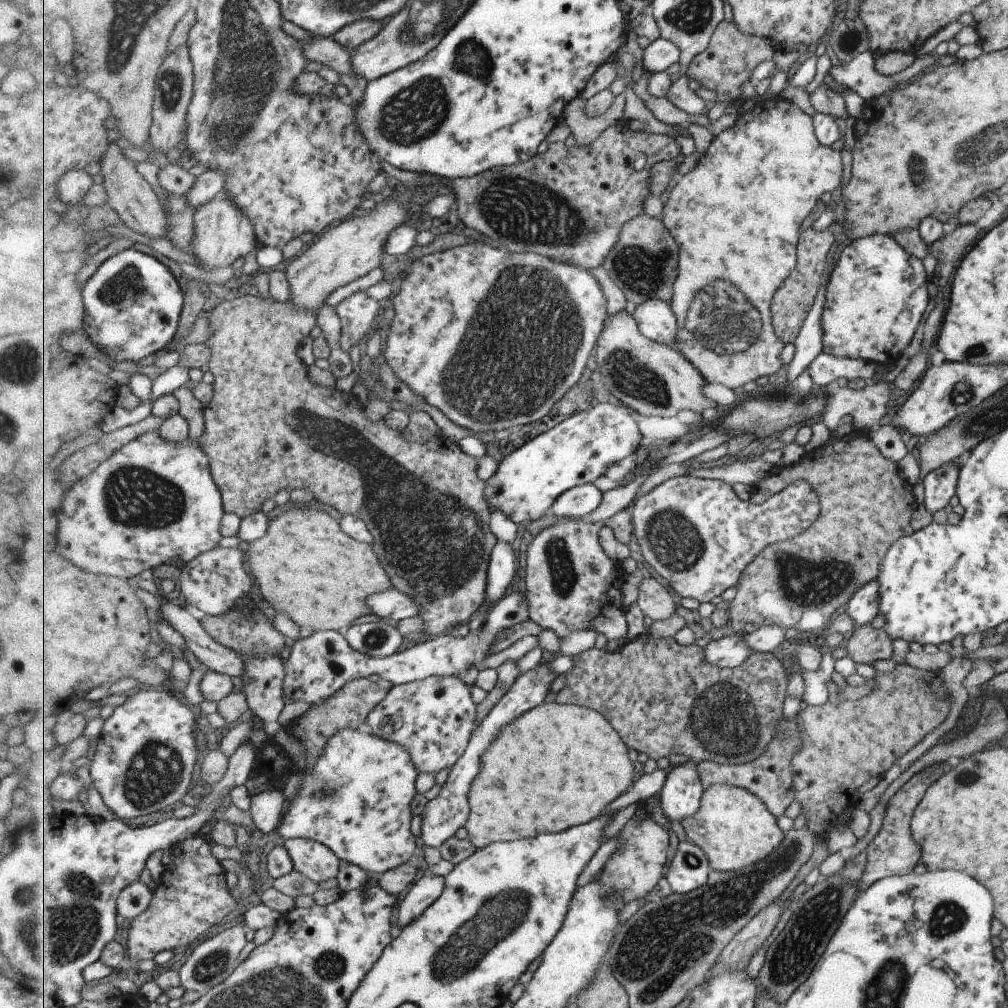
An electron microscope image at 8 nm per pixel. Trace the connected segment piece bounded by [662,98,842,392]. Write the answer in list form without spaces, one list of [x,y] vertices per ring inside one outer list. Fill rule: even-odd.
[[[782,98],[764,100],[756,104],[744,114],[738,115],[738,120],[733,127],[722,131],[716,136],[710,148],[702,156],[701,161],[694,170],[683,176],[681,181],[672,190],[669,201],[666,203],[663,221],[666,223],[672,236],[676,237],[680,244],[681,261],[680,276],[675,284],[675,297],[672,302],[676,316],[679,318],[680,330],[678,332],[678,349],[685,354],[701,371],[710,382],[718,382],[730,386],[737,392],[742,387],[756,383],[762,376],[769,376],[772,380],[781,379],[788,369],[787,364],[782,364],[782,354],[786,350],[786,342],[778,336],[773,321],[773,300],[778,290],[785,285],[788,277],[796,270],[799,263],[799,246],[802,238],[802,222],[816,206],[818,198],[824,192],[834,193],[834,188],[840,184],[842,176],[842,156],[838,148],[834,146],[822,146],[816,140],[812,130],[812,118],[802,112],[800,103],[788,101]]]

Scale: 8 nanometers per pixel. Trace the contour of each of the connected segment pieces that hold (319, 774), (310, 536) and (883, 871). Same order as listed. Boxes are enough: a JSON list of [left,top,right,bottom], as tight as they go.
[[279,727,420,875],[245,505,393,631],[856,762,952,892]]

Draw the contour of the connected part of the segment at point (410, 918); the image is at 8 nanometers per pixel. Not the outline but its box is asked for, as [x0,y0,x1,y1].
[399,874,448,928]

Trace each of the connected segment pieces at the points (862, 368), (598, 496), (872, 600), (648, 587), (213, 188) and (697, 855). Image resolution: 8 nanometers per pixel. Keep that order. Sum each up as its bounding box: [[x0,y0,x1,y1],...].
[[807,353,878,387],[552,483,604,518],[846,578,880,626],[639,577,678,620],[186,170,228,210],[666,841,712,894]]

